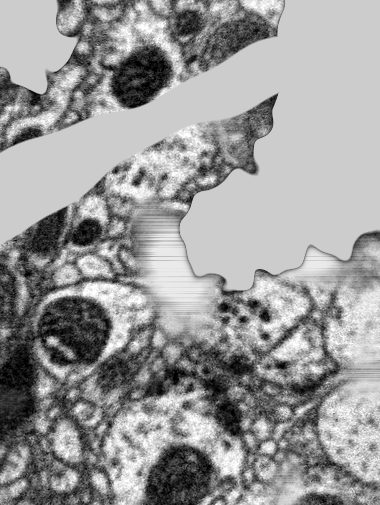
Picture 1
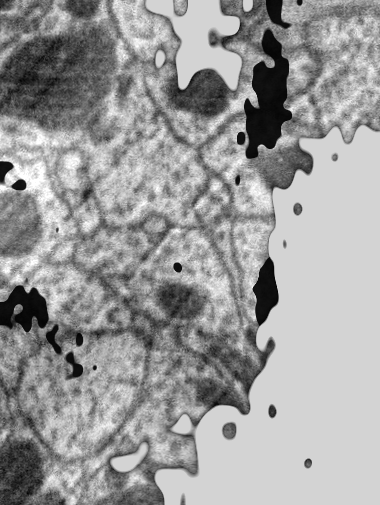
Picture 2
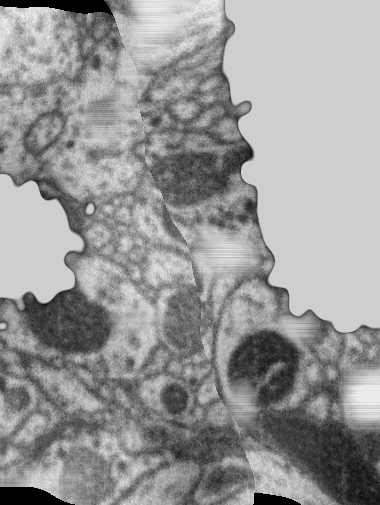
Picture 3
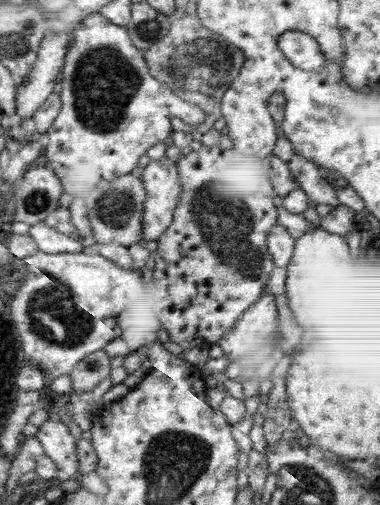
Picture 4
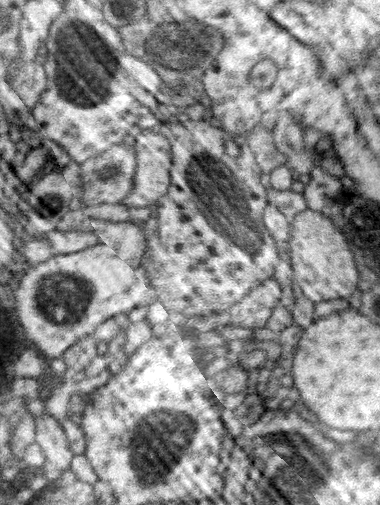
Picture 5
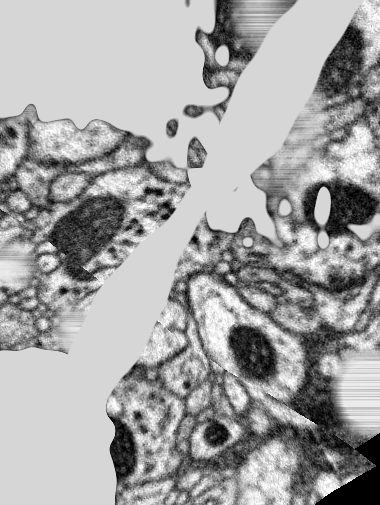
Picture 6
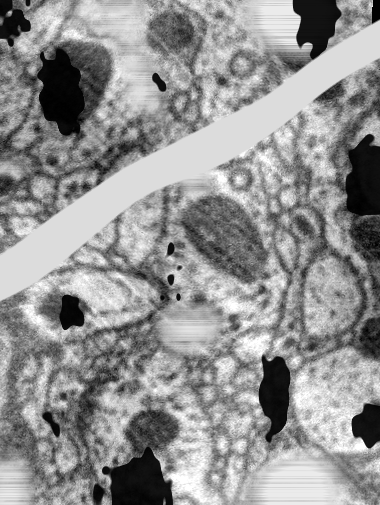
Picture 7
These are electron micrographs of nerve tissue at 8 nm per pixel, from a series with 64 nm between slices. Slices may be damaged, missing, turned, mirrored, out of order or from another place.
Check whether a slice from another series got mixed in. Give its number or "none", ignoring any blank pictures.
2

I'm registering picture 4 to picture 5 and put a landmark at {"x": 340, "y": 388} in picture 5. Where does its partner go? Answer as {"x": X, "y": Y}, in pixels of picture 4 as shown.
{"x": 337, "y": 419}

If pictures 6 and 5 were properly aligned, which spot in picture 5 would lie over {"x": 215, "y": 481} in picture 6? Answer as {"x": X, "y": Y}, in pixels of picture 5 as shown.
{"x": 10, "y": 181}

